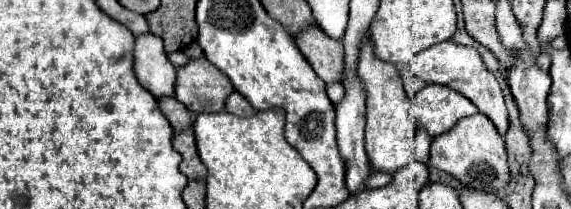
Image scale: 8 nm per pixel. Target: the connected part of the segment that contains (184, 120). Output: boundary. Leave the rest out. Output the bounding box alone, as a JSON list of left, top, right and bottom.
[157,96,191,132]

